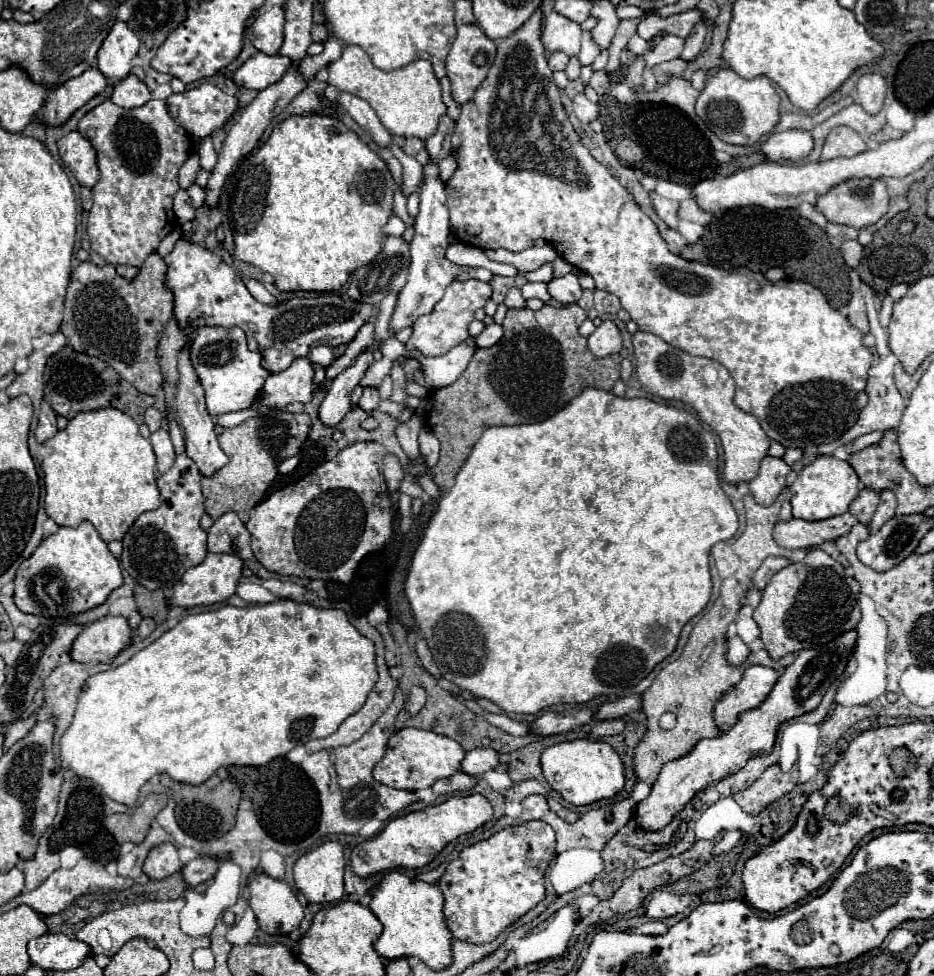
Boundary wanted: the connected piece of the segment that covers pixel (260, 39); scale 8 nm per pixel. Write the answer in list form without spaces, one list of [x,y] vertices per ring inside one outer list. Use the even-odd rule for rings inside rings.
[[[272,6],[258,14],[252,24],[254,48],[264,54],[278,54],[284,40],[284,8]]]

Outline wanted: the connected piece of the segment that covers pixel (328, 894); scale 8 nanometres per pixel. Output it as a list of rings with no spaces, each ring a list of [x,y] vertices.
[[[336,840],[320,844],[294,864],[296,888],[316,904],[332,904],[344,896],[342,874],[344,852]]]

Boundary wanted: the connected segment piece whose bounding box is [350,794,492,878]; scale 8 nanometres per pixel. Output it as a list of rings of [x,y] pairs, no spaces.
[[[482,794],[470,796],[454,796],[438,806],[428,806],[418,812],[410,812],[406,816],[394,818],[388,826],[374,838],[358,844],[352,850],[350,866],[356,876],[368,878],[378,872],[394,870],[394,868],[422,868],[434,860],[442,848],[456,840],[462,834],[470,834],[492,818],[492,806]]]

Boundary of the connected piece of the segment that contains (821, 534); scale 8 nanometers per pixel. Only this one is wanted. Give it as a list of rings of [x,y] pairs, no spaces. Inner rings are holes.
[[[846,512],[834,518],[818,520],[818,522],[808,522],[808,520],[788,520],[788,522],[778,522],[774,528],[774,540],[782,548],[812,548],[828,540],[836,540],[840,536],[846,536],[852,526],[856,524],[856,518]]]

